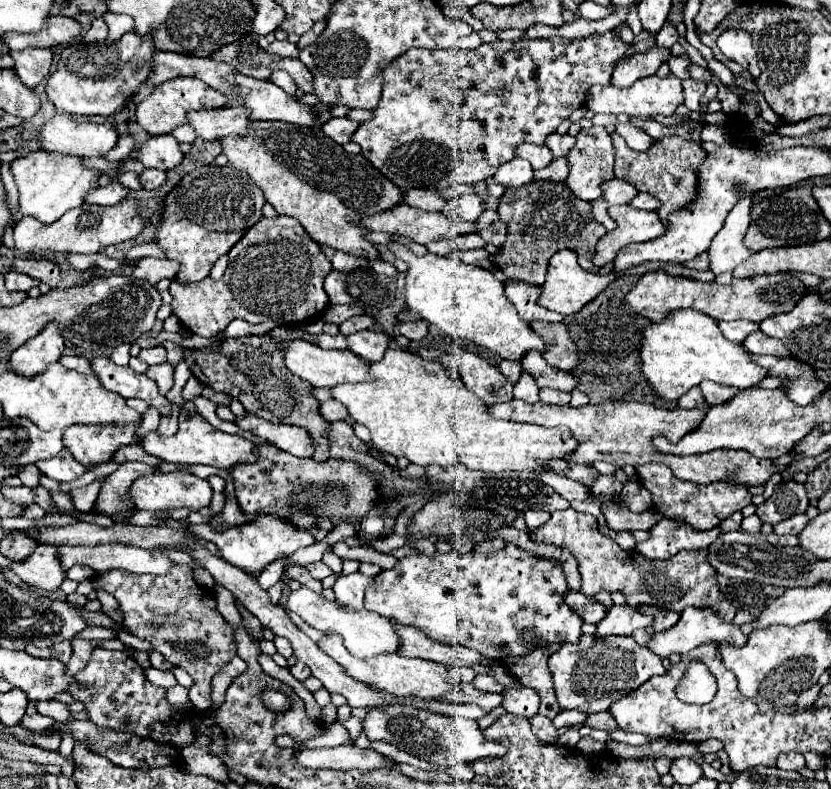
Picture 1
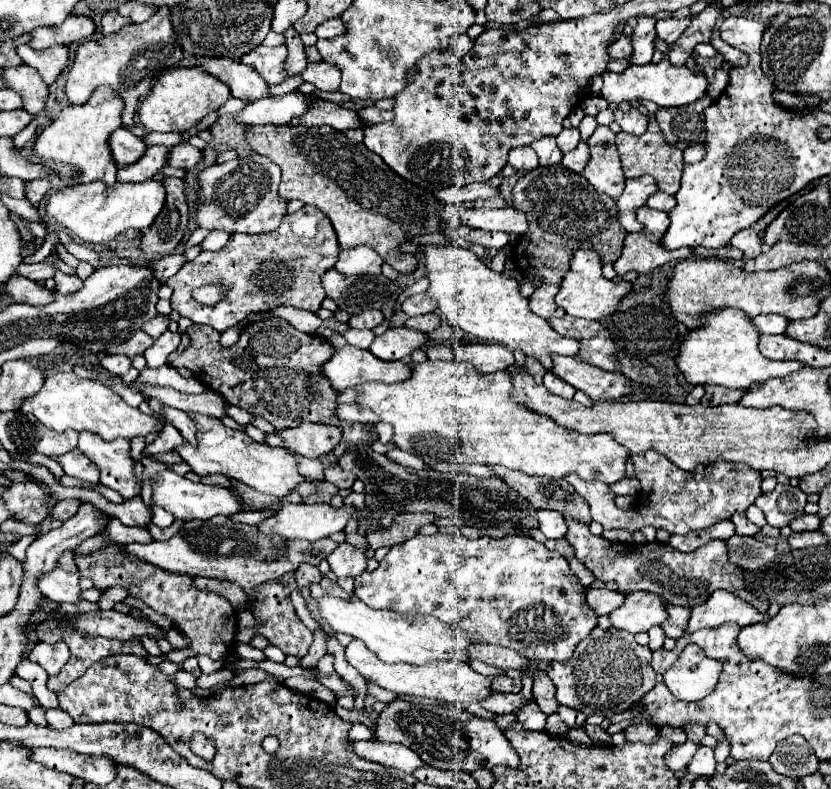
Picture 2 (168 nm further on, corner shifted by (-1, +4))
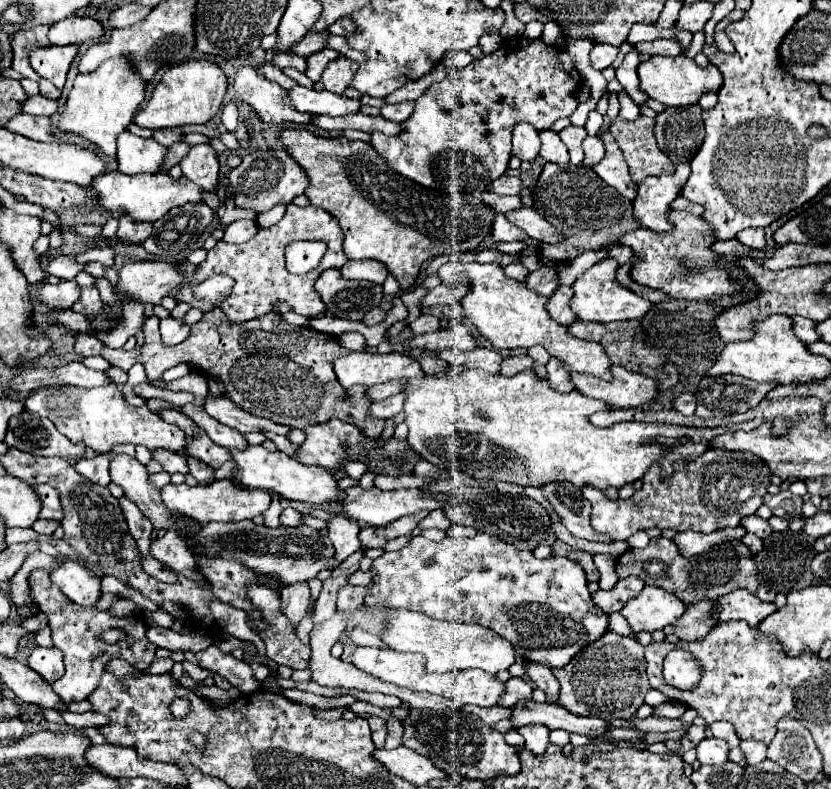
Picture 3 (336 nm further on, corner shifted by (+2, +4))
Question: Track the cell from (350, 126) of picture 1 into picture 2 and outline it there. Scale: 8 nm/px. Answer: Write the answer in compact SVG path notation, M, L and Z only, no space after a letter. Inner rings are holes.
M370 106L370 108L364 108L358 112L362 116L362 120L366 120L366 126L372 126L372 124L380 124L380 122L388 122L394 118L394 112L386 112L386 110L378 110L376 106Z

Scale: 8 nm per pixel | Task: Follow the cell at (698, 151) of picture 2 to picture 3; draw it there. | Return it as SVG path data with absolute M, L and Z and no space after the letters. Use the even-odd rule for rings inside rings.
M681 162L675 176L647 176L647 180L637 186L637 198L633 200L635 220L653 232L671 230L671 224L667 222L667 210L681 192L689 174L689 162Z

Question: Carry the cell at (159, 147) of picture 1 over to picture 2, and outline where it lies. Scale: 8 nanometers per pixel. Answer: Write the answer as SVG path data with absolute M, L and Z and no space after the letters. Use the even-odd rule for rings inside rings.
M182 142L182 144L174 146L174 148L172 148L172 154L170 154L170 166L174 166L174 168L190 170L190 168L194 168L200 160L202 160L202 150L190 146L188 142Z

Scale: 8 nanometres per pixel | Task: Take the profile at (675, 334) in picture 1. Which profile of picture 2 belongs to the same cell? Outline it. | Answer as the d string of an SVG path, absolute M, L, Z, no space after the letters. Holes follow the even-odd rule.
M732 308L710 312L710 316L706 316L706 324L698 330L690 330L686 340L682 340L676 362L690 384L718 384L740 390L760 386L770 378L784 378L804 366L796 360L776 362L764 358L758 350L758 338L760 332L746 312Z

